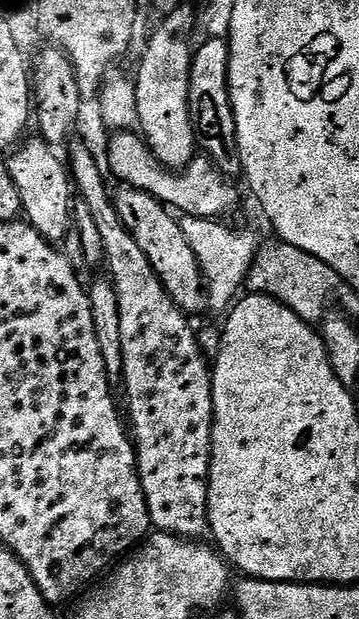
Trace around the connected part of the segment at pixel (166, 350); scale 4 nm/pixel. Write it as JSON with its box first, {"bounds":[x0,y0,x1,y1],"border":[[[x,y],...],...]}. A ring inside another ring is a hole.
{"bounds":[67,143,213,541],"border":[[[72,143],[68,144],[68,147],[70,146],[69,159],[67,158],[67,167],[71,172],[71,183],[76,194],[77,191],[81,194],[79,196],[80,202],[85,203],[91,215],[95,217],[95,226],[99,228],[99,237],[103,237],[103,249],[105,250],[103,263],[104,266],[109,266],[107,275],[113,287],[117,290],[119,337],[123,345],[123,369],[121,373],[123,384],[125,383],[125,395],[129,398],[129,415],[127,411],[127,419],[131,424],[131,438],[137,452],[137,475],[141,479],[141,488],[147,501],[149,521],[158,532],[166,535],[180,535],[183,539],[197,541],[202,538],[201,534],[206,534],[209,531],[209,470],[211,469],[211,457],[213,456],[213,376],[211,374],[211,363],[210,360],[205,360],[205,355],[201,352],[201,343],[197,340],[196,333],[189,328],[190,320],[185,312],[178,309],[173,298],[167,293],[167,289],[163,289],[159,277],[151,269],[151,261],[147,261],[147,253],[143,253],[143,249],[139,249],[135,237],[131,237],[131,233],[123,225],[123,221],[117,212],[116,202],[111,198],[111,191],[109,195],[108,189],[105,188],[105,179],[101,176],[101,167],[97,164],[92,149],[85,143]]]}

